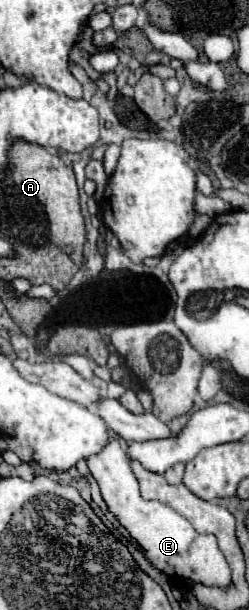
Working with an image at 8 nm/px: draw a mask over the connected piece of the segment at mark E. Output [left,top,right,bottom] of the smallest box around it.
[88,436,230,588]

